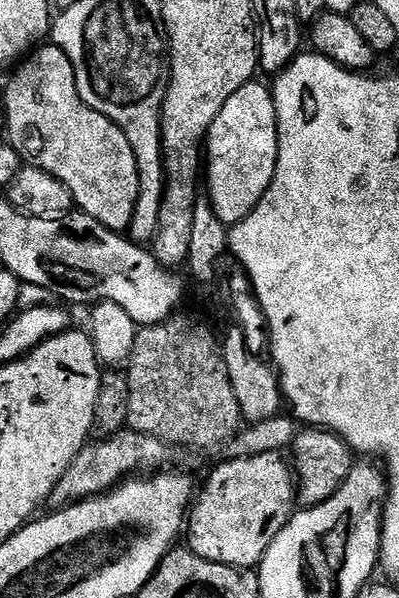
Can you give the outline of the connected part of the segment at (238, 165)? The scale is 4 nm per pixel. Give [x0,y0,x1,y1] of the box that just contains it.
[205,82,279,226]

